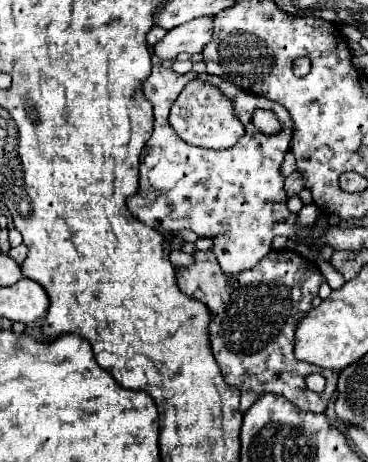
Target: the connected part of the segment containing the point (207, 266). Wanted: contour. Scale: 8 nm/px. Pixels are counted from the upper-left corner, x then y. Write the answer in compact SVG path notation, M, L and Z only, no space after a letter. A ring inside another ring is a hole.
M293 249L273 251L263 257L255 269L251 269L251 281L241 285L221 275L217 257L213 251L197 251L195 265L179 267L179 289L189 297L203 301L213 315L209 325L211 347L215 359L229 385L241 391L241 413L245 413L261 395L283 395L287 401L303 411L325 413L329 399L337 387L337 373L309 365L295 359L295 329L311 309L311 301L317 297L325 277L319 267L301 257ZM309 373L321 373L327 379L323 393L313 393L305 385Z

